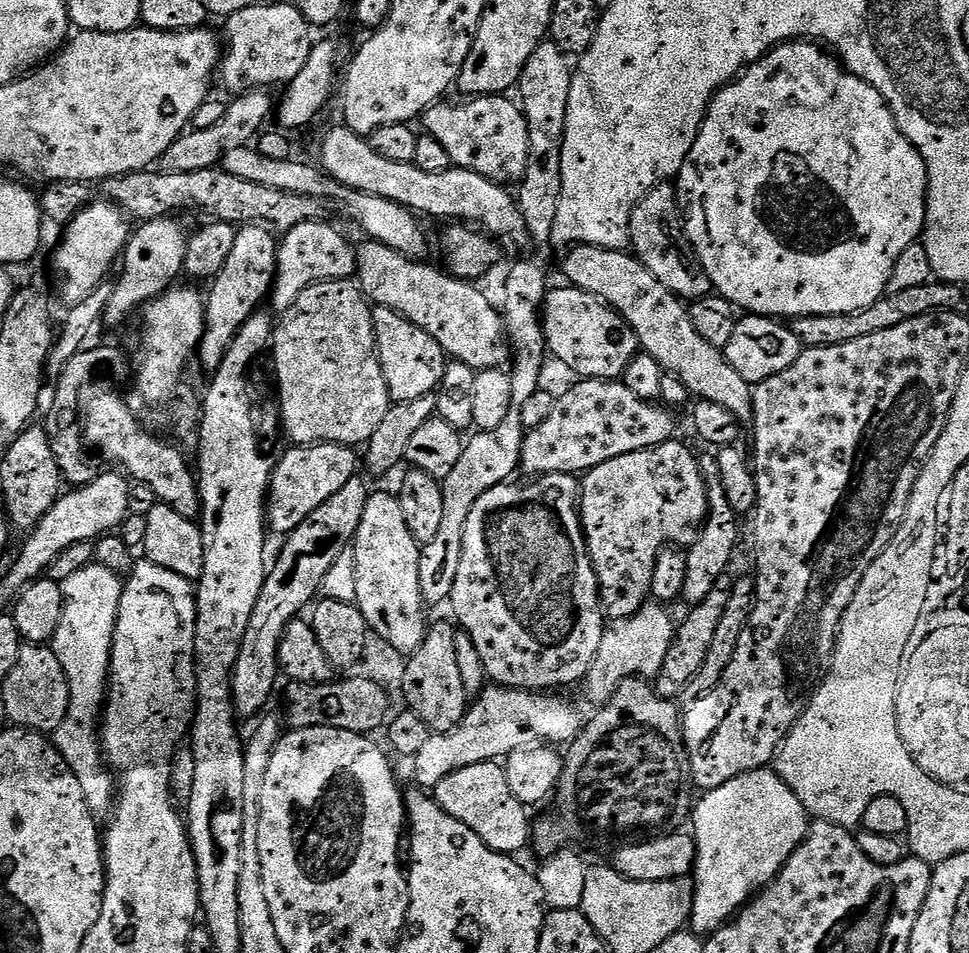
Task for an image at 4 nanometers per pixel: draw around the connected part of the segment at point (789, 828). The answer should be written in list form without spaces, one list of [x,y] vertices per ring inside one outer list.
[[[761,770],[758,772],[747,772],[741,776],[736,776],[730,782],[726,782],[722,786],[705,791],[703,795],[697,799],[694,811],[690,817],[691,831],[696,839],[696,862],[694,869],[694,891],[692,894],[692,915],[690,917],[691,931],[697,934],[711,934],[719,928],[723,928],[739,913],[745,904],[749,903],[761,890],[768,887],[772,883],[775,876],[782,870],[782,866],[790,858],[790,854],[794,854],[794,850],[808,836],[810,827],[810,817],[806,809],[802,806],[802,802],[798,800],[798,794],[794,794],[794,790],[790,790],[790,786],[786,786],[786,782],[782,782],[782,778],[777,776],[775,771]]]

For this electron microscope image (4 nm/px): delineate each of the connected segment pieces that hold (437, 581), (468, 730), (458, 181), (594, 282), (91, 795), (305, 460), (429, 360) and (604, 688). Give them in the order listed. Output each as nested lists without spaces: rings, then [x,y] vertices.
[[[511,404],[510,414],[494,430],[477,431],[475,437],[465,443],[462,457],[445,480],[441,481],[443,490],[442,522],[438,535],[420,550],[420,585],[425,605],[440,604],[449,599],[454,590],[454,578],[458,578],[458,562],[462,562],[462,534],[466,534],[466,518],[474,502],[488,489],[509,481],[519,469],[521,450],[524,445],[526,429],[521,420],[525,404]]]
[[[485,687],[471,701],[462,722],[453,732],[433,734],[430,742],[414,758],[416,780],[421,789],[435,790],[438,782],[466,766],[487,764],[508,757],[519,748],[547,742],[552,746],[567,745],[579,734],[582,716],[572,704],[559,700],[556,694],[537,694],[518,688]]]
[[[346,126],[339,127],[325,134],[320,144],[318,164],[328,175],[342,182],[342,186],[386,198],[409,208],[415,214],[425,212],[436,220],[467,222],[479,226],[487,235],[500,242],[509,240],[512,244],[529,243],[527,226],[517,208],[517,197],[505,185],[495,184],[482,174],[465,168],[453,166],[438,174],[426,174],[426,170],[418,170],[416,164],[390,162],[374,151],[374,146],[370,146],[365,137],[354,134]]]
[[[583,244],[573,248],[563,257],[562,264],[564,264],[564,276],[568,279],[565,281],[573,288],[581,288],[594,294],[599,300],[609,304],[615,312],[622,314],[622,318],[626,318],[626,322],[634,330],[643,355],[657,360],[665,372],[678,374],[678,378],[686,382],[688,391],[693,397],[718,402],[718,406],[726,406],[726,410],[730,410],[730,414],[734,414],[741,422],[753,419],[753,385],[746,383],[742,374],[738,374],[738,370],[730,366],[721,349],[710,346],[710,342],[706,342],[706,338],[702,338],[702,334],[694,330],[694,322],[690,318],[685,301],[675,296],[666,286],[662,286],[662,282],[658,282],[658,278],[654,278],[654,274],[650,274],[650,270],[646,270],[646,266],[636,259],[635,255],[624,250],[596,248],[592,244]]]
[[[93,562],[70,574],[70,578],[62,581],[60,589],[64,595],[62,622],[58,622],[50,647],[58,662],[62,662],[62,670],[68,679],[70,706],[66,710],[66,718],[62,718],[62,726],[58,726],[54,733],[54,743],[66,766],[70,766],[74,778],[78,778],[78,786],[82,786],[89,810],[94,814],[107,813],[114,804],[114,776],[104,758],[98,721],[108,691],[112,639],[124,585],[121,577],[110,574],[106,566]]]
[[[310,444],[289,447],[289,452],[272,469],[272,480],[268,484],[266,524],[281,534],[294,531],[326,498],[334,498],[352,476],[357,475],[356,456],[346,444]]]
[[[373,307],[372,322],[376,325],[376,353],[380,356],[389,397],[395,402],[410,402],[414,398],[433,395],[442,382],[446,363],[442,346],[438,346],[426,330],[414,326],[389,308]]]
[[[649,602],[628,620],[615,621],[605,631],[598,646],[598,654],[590,666],[582,688],[588,691],[596,706],[603,706],[616,693],[616,688],[623,680],[633,678],[655,678],[660,675],[662,664],[672,646],[674,620],[668,617],[667,607],[656,602]]]

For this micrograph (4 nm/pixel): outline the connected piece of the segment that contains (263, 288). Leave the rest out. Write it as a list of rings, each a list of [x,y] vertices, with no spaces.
[[[245,224],[234,238],[234,247],[222,270],[210,282],[212,289],[207,289],[204,302],[204,333],[198,353],[198,364],[208,374],[218,370],[222,358],[226,358],[226,350],[230,350],[230,342],[246,326],[246,322],[256,312],[261,311],[260,304],[269,299],[272,285],[276,278],[276,249],[278,240],[269,229],[258,224]]]

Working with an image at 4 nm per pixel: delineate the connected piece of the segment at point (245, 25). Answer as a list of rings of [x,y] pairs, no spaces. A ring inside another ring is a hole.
[[[277,2],[274,6],[254,6],[253,8],[247,8],[246,10],[238,10],[238,14],[227,17],[226,24],[228,24],[228,40],[226,36],[226,51],[222,56],[222,63],[218,69],[218,76],[219,79],[224,79],[225,86],[232,91],[232,94],[246,92],[253,88],[272,90],[275,89],[275,84],[286,86],[294,78],[298,78],[298,74],[302,74],[302,66],[306,66],[306,58],[310,58],[310,50],[314,43],[314,29],[311,24],[306,22],[306,18],[302,18],[302,14],[292,3]]]

